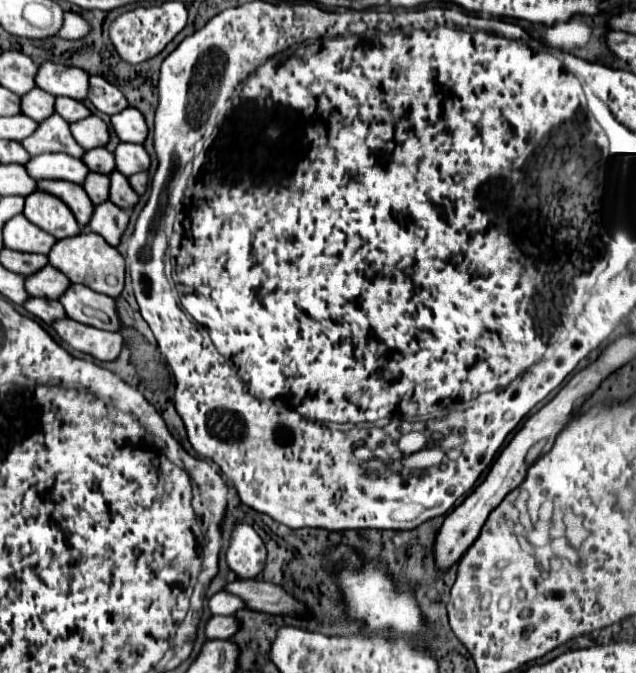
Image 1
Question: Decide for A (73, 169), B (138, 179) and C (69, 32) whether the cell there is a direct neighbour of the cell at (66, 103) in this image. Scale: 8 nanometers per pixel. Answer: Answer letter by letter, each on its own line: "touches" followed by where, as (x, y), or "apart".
A: apart
B: apart
C: apart

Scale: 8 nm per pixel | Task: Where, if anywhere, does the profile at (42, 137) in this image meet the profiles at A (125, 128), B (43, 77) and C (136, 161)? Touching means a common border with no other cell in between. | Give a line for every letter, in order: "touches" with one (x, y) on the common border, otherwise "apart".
A: apart
B: apart
C: apart

